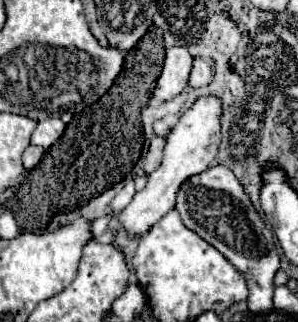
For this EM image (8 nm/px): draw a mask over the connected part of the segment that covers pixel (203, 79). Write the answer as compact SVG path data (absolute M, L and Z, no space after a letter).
M194 58L192 60L192 72L190 72L190 86L200 88L200 86L210 84L210 80L212 80L210 66L202 58Z

